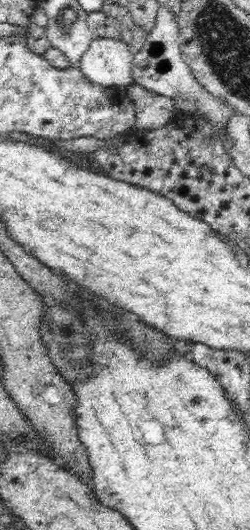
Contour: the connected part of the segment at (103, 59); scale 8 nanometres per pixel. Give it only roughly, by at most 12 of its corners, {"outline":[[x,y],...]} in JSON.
{"outline":[[95,37],[79,68],[94,83],[130,86],[130,43]]}

